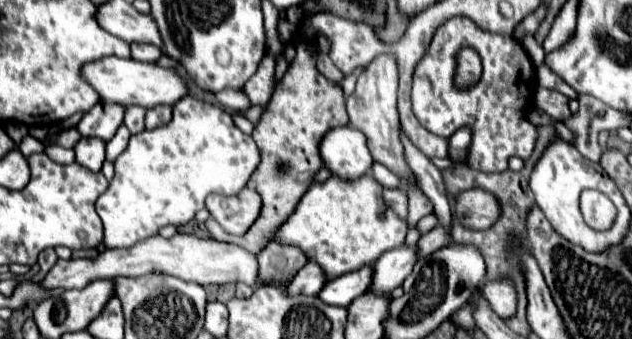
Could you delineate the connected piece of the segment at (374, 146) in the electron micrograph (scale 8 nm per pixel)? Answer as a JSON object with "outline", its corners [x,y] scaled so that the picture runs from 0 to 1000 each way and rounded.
{"outline":[[[604,159],[566,224],[563,265],[547,295],[547,319],[551,319],[551,342],[554,342],[551,372],[570,383],[579,401],[582,442],[585,442],[592,478],[601,478],[614,501],[620,501],[633,525],[633,555],[646,566],[649,549],[661,549],[661,531],[639,466],[639,431],[633,413],[636,372],[633,372],[630,319],[627,319],[627,265],[630,265],[630,201],[627,201],[623,165]]]}

